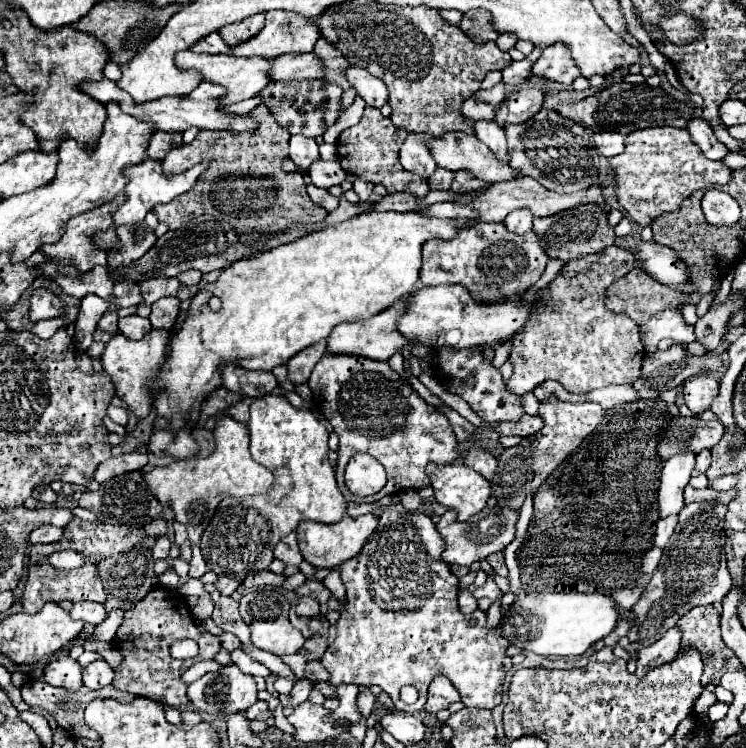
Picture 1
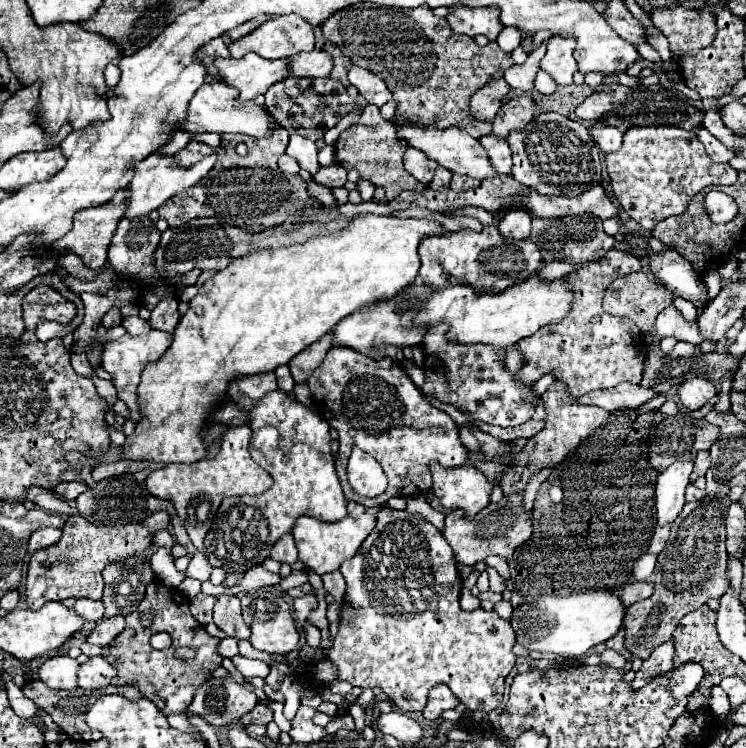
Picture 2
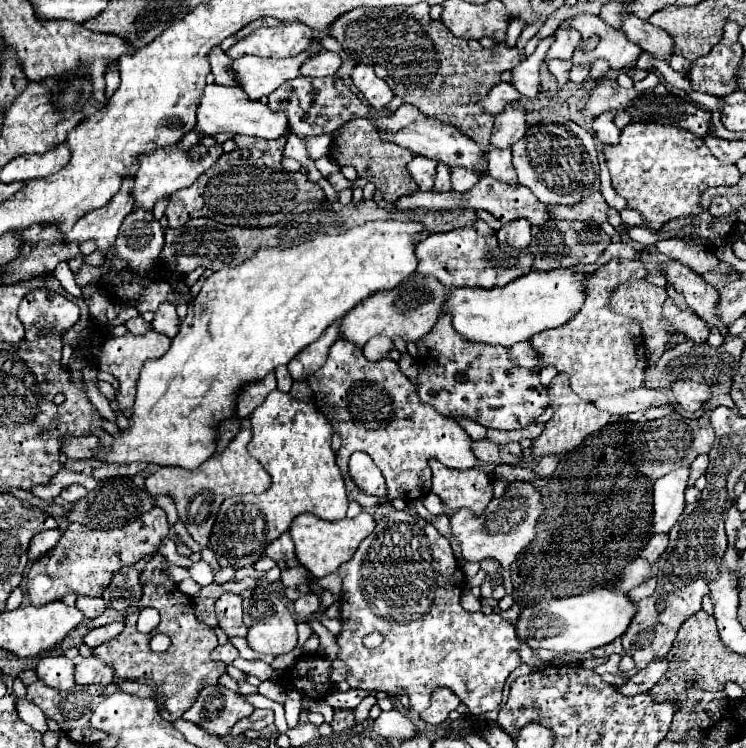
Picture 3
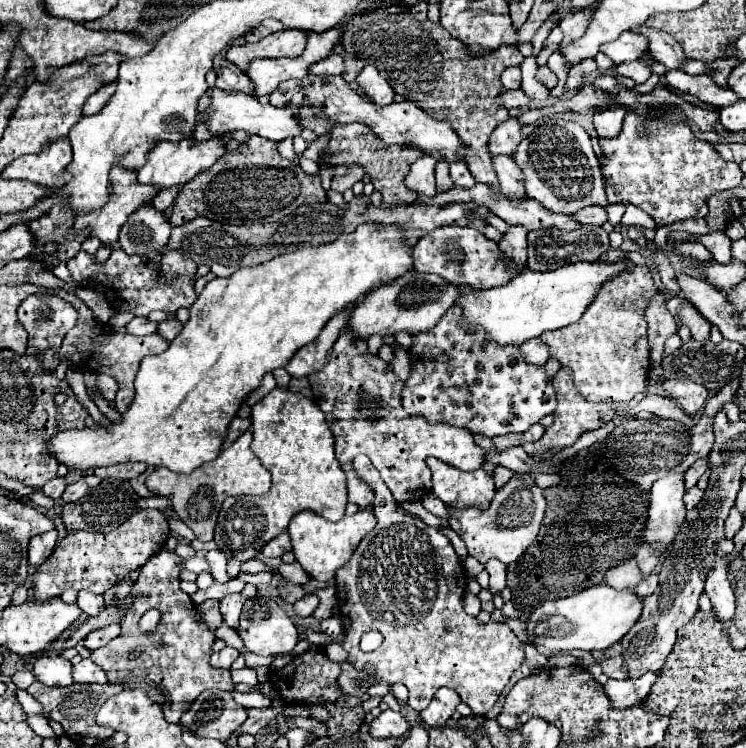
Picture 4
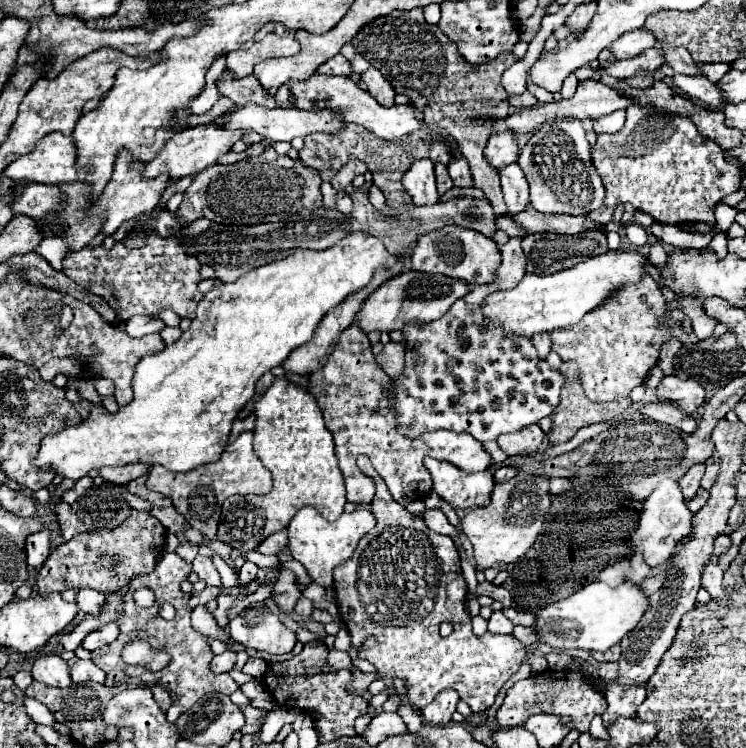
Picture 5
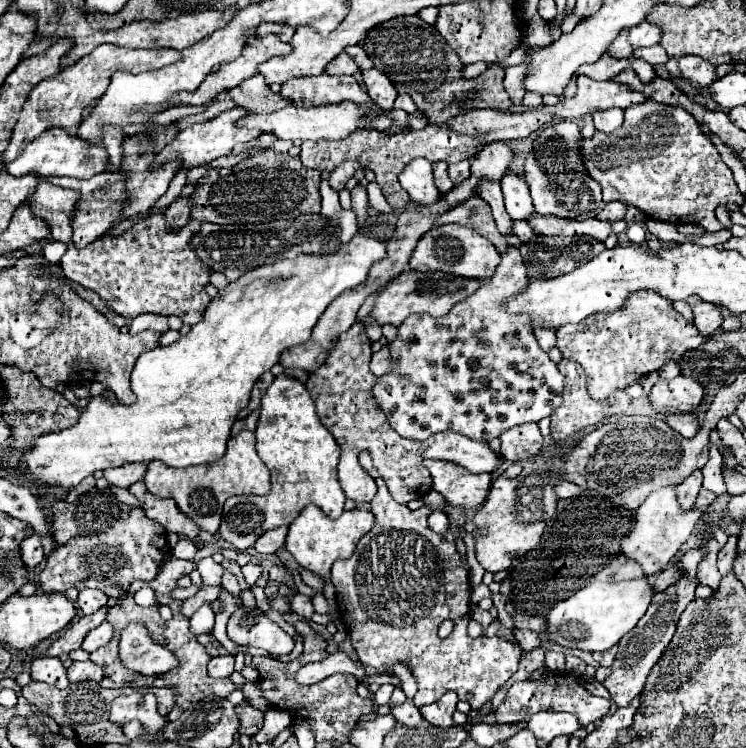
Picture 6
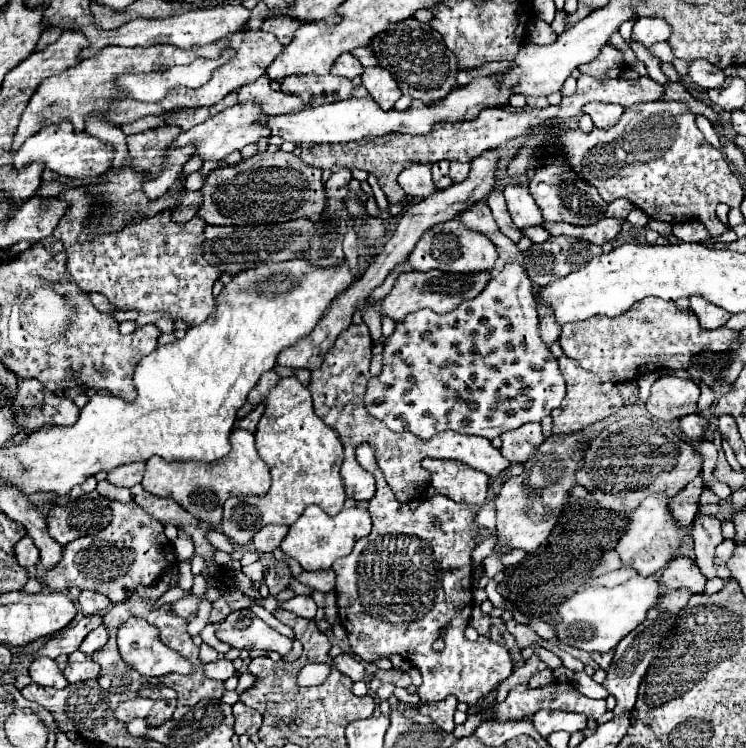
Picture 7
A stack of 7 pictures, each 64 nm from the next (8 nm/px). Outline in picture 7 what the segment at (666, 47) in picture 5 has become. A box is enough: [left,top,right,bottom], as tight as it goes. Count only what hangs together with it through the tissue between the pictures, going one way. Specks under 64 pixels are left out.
[690,60,726,90]

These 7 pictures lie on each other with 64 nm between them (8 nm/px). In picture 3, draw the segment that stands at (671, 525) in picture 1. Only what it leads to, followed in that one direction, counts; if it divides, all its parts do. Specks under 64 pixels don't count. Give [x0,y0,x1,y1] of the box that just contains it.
[640,536,668,564]

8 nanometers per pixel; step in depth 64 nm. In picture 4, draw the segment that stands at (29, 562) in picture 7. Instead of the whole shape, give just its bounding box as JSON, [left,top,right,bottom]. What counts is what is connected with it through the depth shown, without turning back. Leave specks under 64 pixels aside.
[28,530,58,566]

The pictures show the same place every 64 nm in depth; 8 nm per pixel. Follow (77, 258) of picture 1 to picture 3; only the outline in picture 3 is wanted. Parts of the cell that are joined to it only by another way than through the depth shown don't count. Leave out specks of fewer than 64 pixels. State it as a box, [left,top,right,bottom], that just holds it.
[66,178,132,254]

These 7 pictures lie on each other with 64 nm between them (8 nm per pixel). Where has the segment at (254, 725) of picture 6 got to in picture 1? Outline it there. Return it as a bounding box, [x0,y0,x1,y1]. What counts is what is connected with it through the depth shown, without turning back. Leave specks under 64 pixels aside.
[244,700,272,720]

